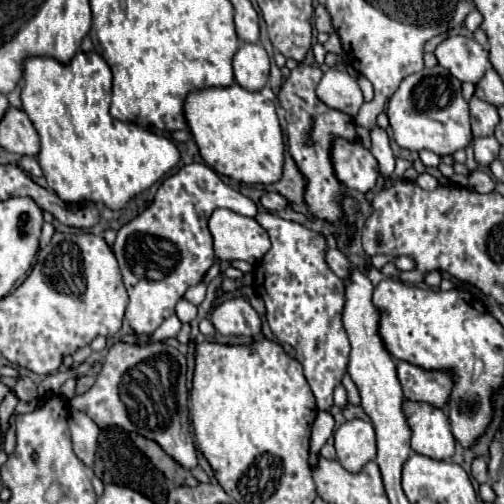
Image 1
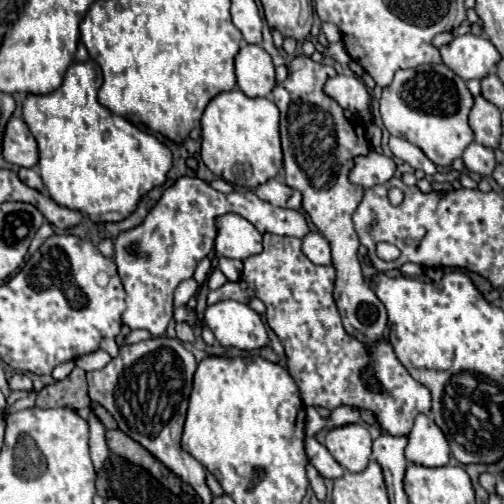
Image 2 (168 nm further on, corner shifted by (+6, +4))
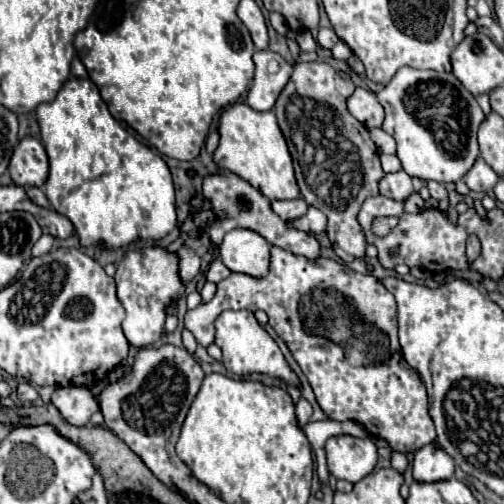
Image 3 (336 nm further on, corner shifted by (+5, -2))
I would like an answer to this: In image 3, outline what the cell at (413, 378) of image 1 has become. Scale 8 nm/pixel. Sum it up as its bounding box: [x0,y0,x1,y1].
[183,245,435,453]

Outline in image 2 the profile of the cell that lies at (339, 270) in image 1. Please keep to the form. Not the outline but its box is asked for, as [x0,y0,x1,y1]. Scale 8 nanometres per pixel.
[302,231,332,265]

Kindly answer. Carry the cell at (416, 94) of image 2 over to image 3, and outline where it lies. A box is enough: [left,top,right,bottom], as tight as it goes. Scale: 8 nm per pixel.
[377,67,485,183]

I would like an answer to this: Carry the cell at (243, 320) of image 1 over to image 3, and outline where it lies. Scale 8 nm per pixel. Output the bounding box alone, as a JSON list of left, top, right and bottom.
[215,311,299,387]

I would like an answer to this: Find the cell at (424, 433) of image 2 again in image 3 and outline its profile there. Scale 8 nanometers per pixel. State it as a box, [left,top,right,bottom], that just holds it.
[411,441,455,483]

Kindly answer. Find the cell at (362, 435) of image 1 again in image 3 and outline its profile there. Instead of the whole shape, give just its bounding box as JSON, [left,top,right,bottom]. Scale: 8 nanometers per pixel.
[325,435,377,483]

